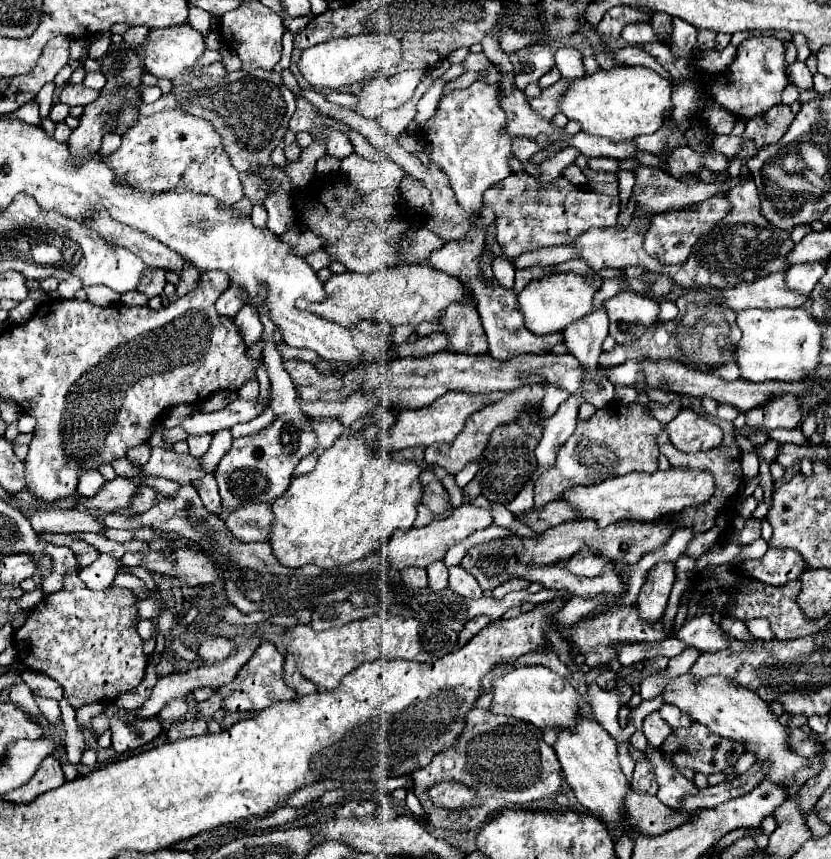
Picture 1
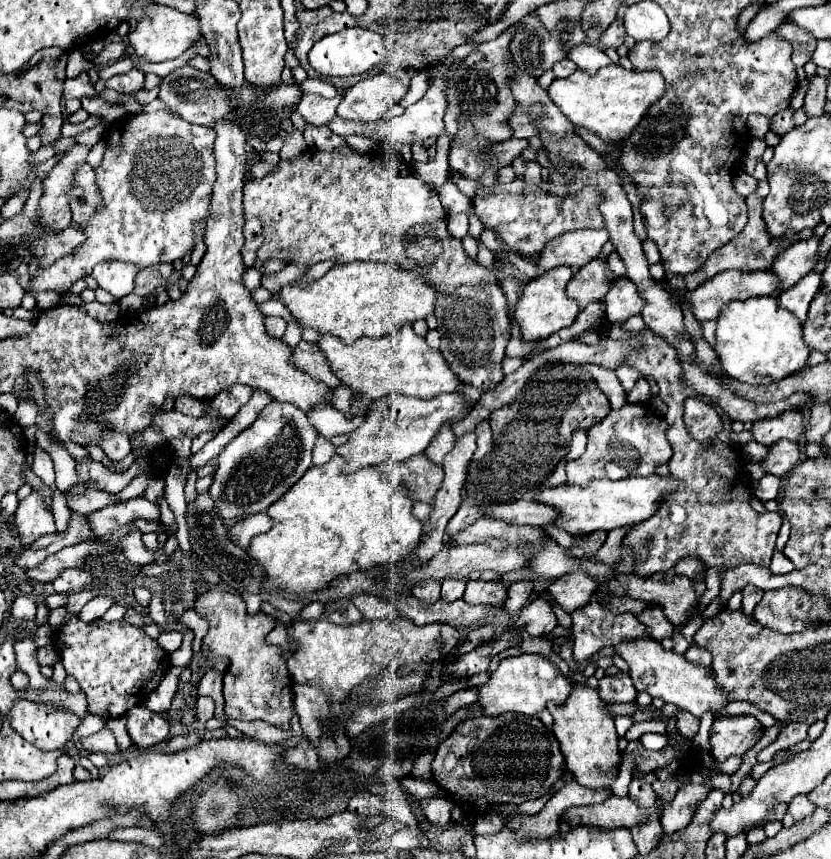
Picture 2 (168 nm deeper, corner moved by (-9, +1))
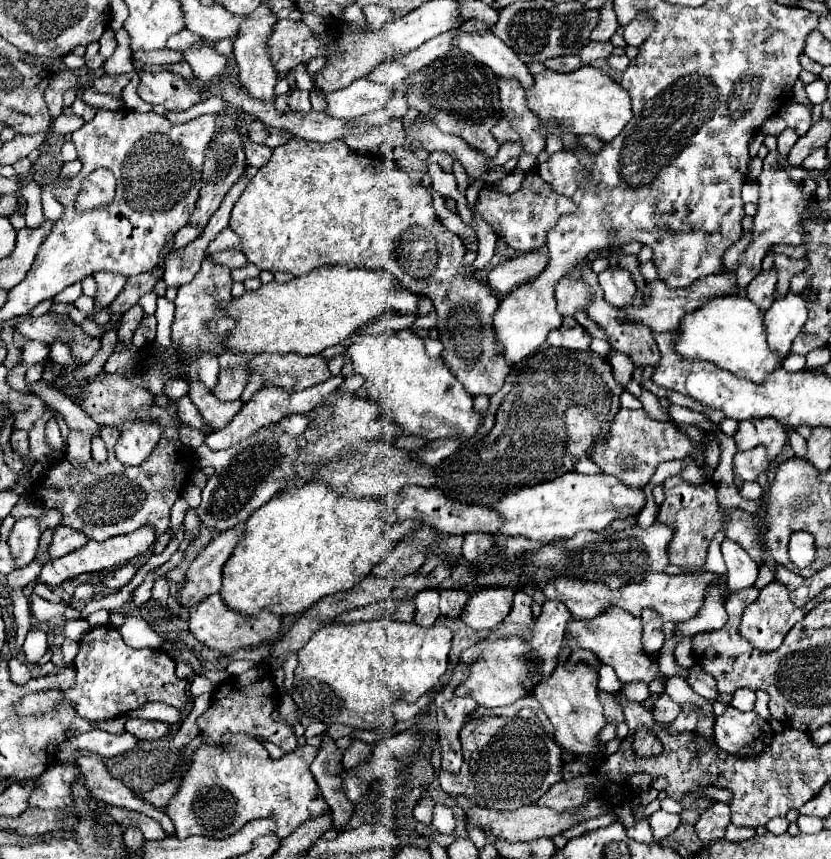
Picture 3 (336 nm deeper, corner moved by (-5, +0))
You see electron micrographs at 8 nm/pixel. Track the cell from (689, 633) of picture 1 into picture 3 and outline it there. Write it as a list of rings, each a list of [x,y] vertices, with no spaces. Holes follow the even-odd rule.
[[[683,677],[669,678],[666,681],[665,693],[680,706],[684,704],[697,705],[706,708],[709,704],[705,698],[695,693]]]

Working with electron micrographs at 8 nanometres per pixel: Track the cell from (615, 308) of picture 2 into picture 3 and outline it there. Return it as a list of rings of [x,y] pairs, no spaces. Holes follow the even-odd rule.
[[[607,267],[599,275],[599,285],[605,293],[605,301],[615,307],[631,305],[635,297],[633,279],[629,279],[629,273],[621,271],[621,267]]]

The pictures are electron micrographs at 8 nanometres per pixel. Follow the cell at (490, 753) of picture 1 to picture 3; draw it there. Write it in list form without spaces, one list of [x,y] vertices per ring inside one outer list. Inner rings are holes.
[[[481,717],[469,721],[461,729],[461,745],[463,745],[463,767],[461,773],[451,775],[441,771],[439,783],[445,793],[451,797],[467,797],[473,799],[479,807],[495,809],[495,811],[515,811],[523,805],[533,805],[541,795],[549,791],[551,785],[563,781],[561,771],[561,747],[537,721],[521,719],[521,717]]]

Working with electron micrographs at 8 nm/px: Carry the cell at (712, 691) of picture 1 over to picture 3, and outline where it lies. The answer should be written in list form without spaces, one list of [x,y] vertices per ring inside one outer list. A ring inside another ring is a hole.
[[[611,607],[605,613],[597,615],[597,619],[569,621],[567,635],[577,641],[579,649],[593,651],[603,665],[613,667],[621,683],[631,683],[631,681],[651,683],[655,677],[661,677],[661,673],[659,673],[659,665],[655,657],[645,655],[641,649],[641,625],[639,623],[641,623],[639,617],[633,617],[619,607]]]

